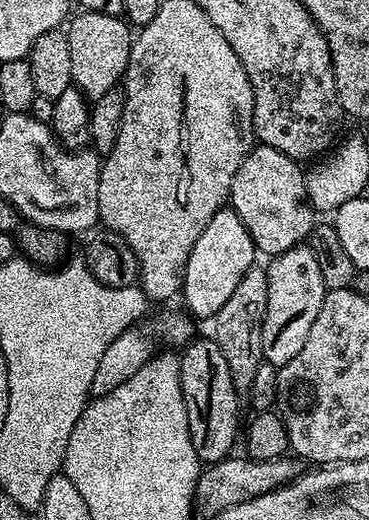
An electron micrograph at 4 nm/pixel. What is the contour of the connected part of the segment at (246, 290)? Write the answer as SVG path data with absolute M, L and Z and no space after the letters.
M254 265L248 272L244 272L244 280L236 284L236 289L232 291L232 296L220 308L220 312L214 315L212 325L214 325L214 334L212 341L218 345L220 352L224 352L224 360L228 360L228 372L232 372L232 384L234 391L239 396L249 395L252 388L252 380L256 380L256 368L264 361L262 356L262 325L264 324L264 312L268 304L268 276L261 265Z

